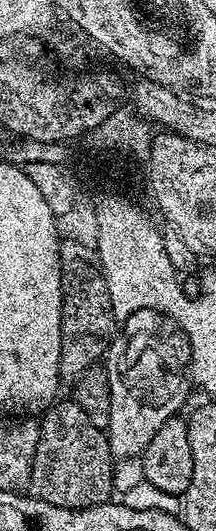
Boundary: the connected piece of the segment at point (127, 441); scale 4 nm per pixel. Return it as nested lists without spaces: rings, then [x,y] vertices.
[[[132,310],[117,333],[109,339],[104,355],[104,369],[108,376],[108,388],[112,392],[112,412],[105,428],[110,439],[110,450],[115,459],[137,459],[148,448],[156,431],[181,411],[178,409],[185,404],[186,397],[192,391],[190,341],[172,319],[158,310]]]

